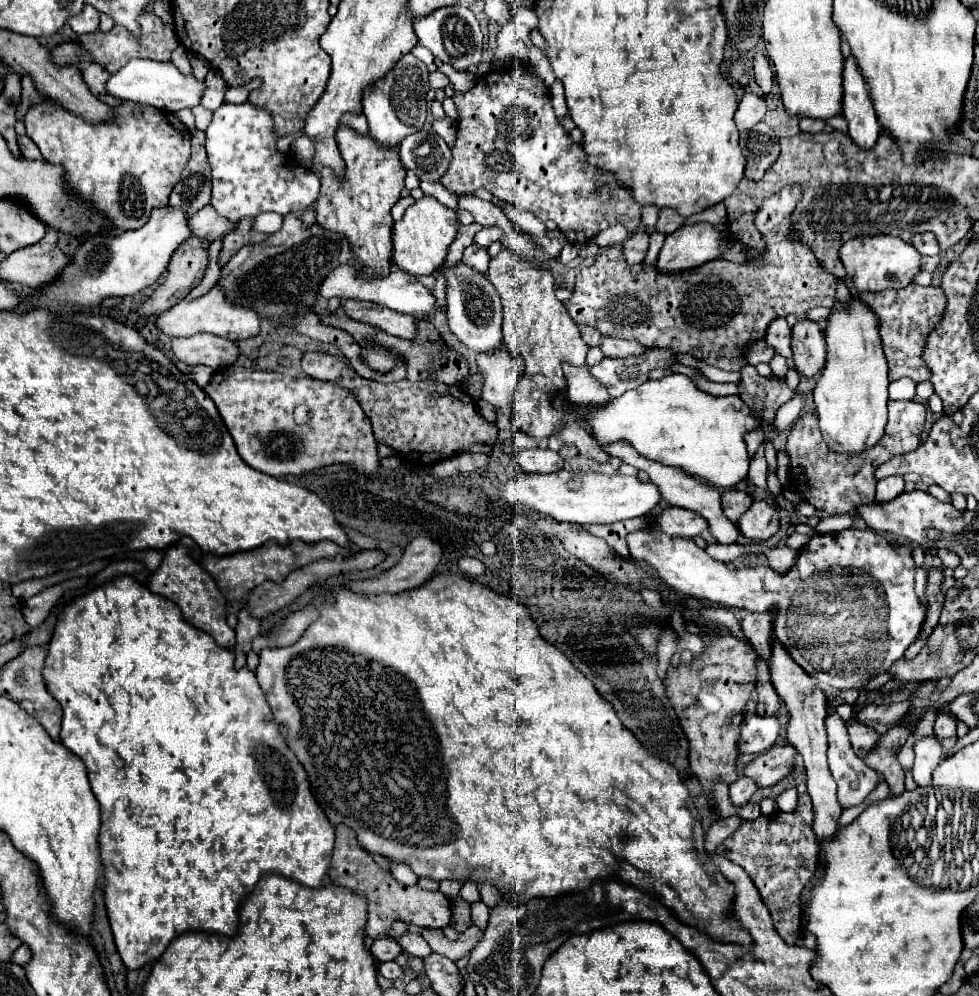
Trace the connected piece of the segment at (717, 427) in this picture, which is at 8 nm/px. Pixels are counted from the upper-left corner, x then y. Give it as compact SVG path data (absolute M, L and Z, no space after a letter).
M673 373L657 381L645 381L637 389L599 407L573 405L567 401L565 391L557 391L553 407L587 423L589 433L601 445L625 441L647 459L683 469L687 475L721 489L731 489L747 477L749 455L743 435L761 425L761 419L751 415L749 407L737 395L707 395L681 373Z

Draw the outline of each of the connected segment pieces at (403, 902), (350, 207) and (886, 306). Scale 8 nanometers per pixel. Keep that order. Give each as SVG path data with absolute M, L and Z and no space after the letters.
M345 825L335 827L335 849L329 867L329 879L355 893L361 893L369 901L369 921L365 931L371 939L387 935L395 921L415 923L429 929L443 929L451 923L451 901L441 891L425 891L419 885L403 886L397 883L391 871L383 871L373 861L371 853L359 847L357 837Z
M341 125L337 129L337 145L341 151L341 157L345 161L345 173L343 177L335 177L335 173L331 169L321 169L321 195L315 201L315 213L317 213L317 223L329 231L337 231L343 233L349 243L351 249L355 253L355 257L359 259L359 269L367 271L369 275L387 275L391 271L391 247L392 244L392 228L393 217L391 217L391 207L397 203L399 193L405 185L405 167L401 165L399 153L397 149L381 149L381 145L377 145L377 141L373 141L373 137L369 137L369 133L357 133L355 129L351 129L349 125Z
M907 285L903 289L887 289L887 291L879 291L879 293L863 293L861 299L865 303L871 305L871 309L879 315L881 321L881 339L883 339L883 347L885 347L885 355L888 362L888 379L893 382L902 377L909 377L917 383L927 381L931 377L929 367L925 365L925 361L921 361L921 353L925 351L925 341L931 333L933 327L939 325L943 311L945 311L945 293L941 287L921 287L921 285Z

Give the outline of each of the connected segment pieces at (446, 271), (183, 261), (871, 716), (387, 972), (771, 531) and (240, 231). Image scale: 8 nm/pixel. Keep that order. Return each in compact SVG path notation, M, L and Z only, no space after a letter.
M459 261L453 267L441 267L439 273L447 279L447 319L451 331L459 337L461 343L465 343L475 353L491 353L497 347L501 347L501 319L503 309L499 301L499 293L493 287L493 283L487 279L487 275L477 273L473 267Z
M189 237L171 257L167 277L161 287L141 305L141 315L161 315L197 287L207 271L209 251L205 239Z
M899 701L899 703L883 703L883 705L867 705L857 713L857 721L865 723L867 727L873 727L877 733L887 733L891 727L899 725L905 715L909 713L911 703Z
M391 961L391 963L381 963L381 965L379 965L379 973L381 973L385 979L397 979L397 977L403 975L403 969L401 969L395 961Z
M755 499L747 513L739 519L739 529L749 541L765 541L773 537L781 527L779 511L765 499Z
M247 217L245 221L239 221L237 229L223 237L223 247L221 247L221 253L219 253L219 267L225 265L225 261L229 257L233 257L233 253L237 253L237 249L251 245L253 241L265 241L265 237L269 237L269 235L253 231L253 219Z

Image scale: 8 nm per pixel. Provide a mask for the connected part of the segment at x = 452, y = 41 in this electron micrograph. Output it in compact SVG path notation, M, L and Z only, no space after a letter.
M461 5L435 9L433 13L429 13L429 17L419 17L417 21L413 21L413 27L415 27L419 43L423 47L431 49L431 53L439 61L449 63L459 71L465 71L471 65L479 65L481 47L483 47L483 33L481 33L479 21L477 21L477 17L473 15L471 9L461 7Z

